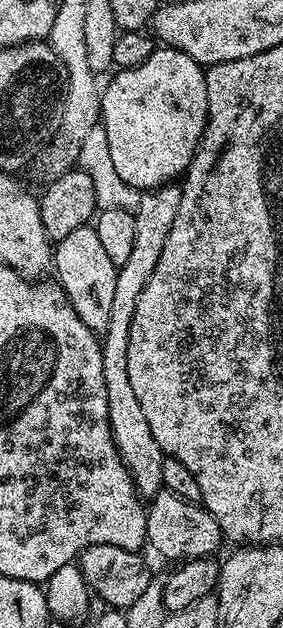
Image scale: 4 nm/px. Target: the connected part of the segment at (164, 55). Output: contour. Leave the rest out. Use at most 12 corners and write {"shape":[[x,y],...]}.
{"shape":[[157,48],[100,94],[118,176],[179,179],[208,123],[205,67]]}

